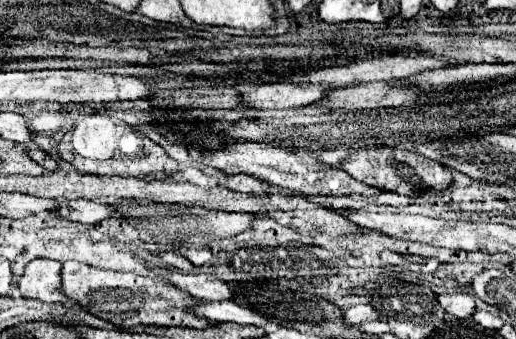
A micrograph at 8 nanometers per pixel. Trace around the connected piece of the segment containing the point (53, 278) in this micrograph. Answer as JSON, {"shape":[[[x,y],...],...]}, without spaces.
{"shape":[[[34,259],[26,265],[18,289],[24,299],[38,299],[42,303],[60,303],[66,309],[82,309],[78,301],[72,301],[62,293],[62,263],[54,259]]]}

